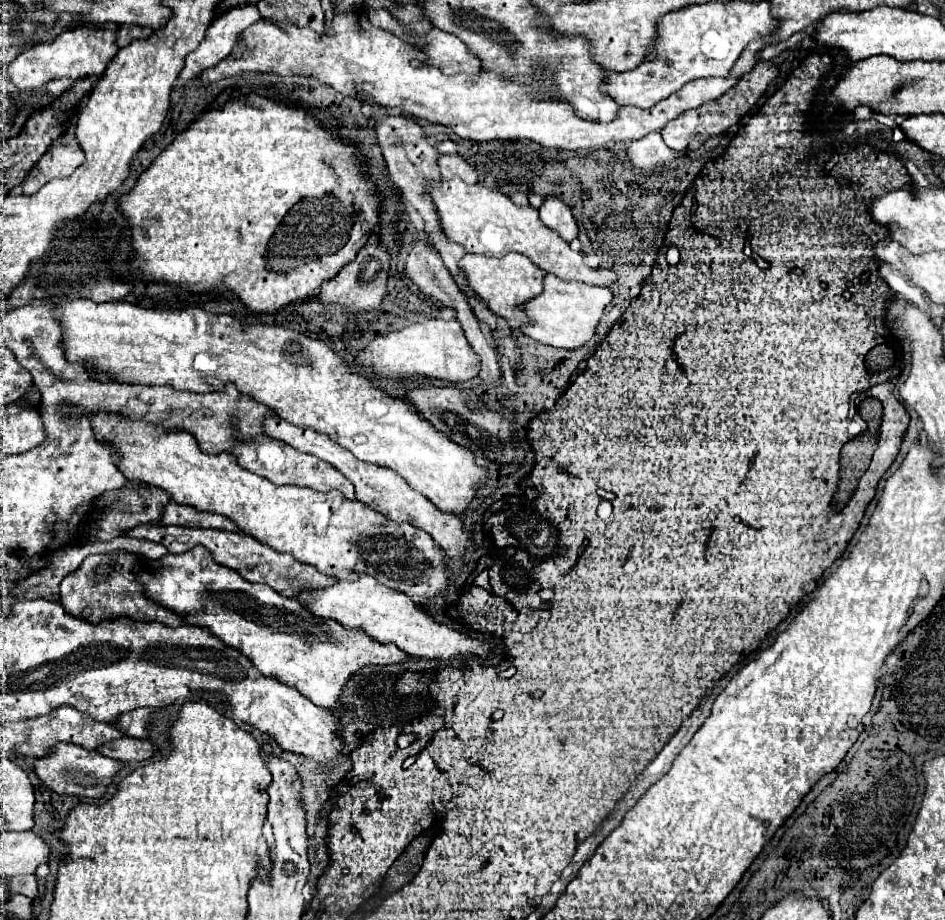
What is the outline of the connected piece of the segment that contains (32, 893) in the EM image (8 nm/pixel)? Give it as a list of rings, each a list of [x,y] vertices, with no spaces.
[[[16,875],[10,879],[12,883],[12,893],[22,893],[26,897],[36,897],[38,893],[38,885],[36,885],[36,877],[34,875]]]

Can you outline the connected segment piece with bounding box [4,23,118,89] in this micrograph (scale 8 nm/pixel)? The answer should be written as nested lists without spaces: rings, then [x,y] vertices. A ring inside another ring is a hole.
[[[106,23],[106,29],[102,29],[102,33],[90,27],[74,29],[74,33],[62,33],[62,37],[56,37],[48,45],[34,45],[22,51],[12,63],[4,65],[4,73],[18,89],[38,89],[54,79],[76,81],[84,75],[100,77],[106,71],[108,63],[118,53],[118,47],[114,45],[116,33],[118,33],[118,25],[114,23]],[[112,45],[114,45],[114,53],[112,53]]]

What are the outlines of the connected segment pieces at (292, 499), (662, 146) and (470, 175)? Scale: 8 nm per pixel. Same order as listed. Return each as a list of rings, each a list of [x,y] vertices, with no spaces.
[[[98,413],[92,419],[94,435],[100,441],[108,441],[118,455],[122,457],[118,467],[130,481],[140,481],[146,485],[156,485],[170,493],[174,501],[194,505],[198,511],[210,511],[228,517],[238,525],[240,531],[250,533],[260,543],[270,545],[278,553],[288,553],[296,557],[300,563],[314,565],[320,573],[334,577],[334,579],[354,579],[360,573],[372,575],[378,583],[390,585],[400,593],[406,593],[414,603],[424,605],[430,597],[438,595],[448,585],[446,575],[446,559],[440,547],[432,541],[432,537],[410,525],[410,523],[396,523],[382,513],[374,511],[372,507],[360,503],[358,499],[346,499],[340,491],[318,493],[308,487],[294,487],[294,485],[274,485],[268,479],[240,467],[230,453],[224,455],[206,455],[198,449],[196,439],[186,431],[164,431],[154,425],[146,425],[142,421],[124,421],[110,413]]]
[[[650,133],[638,141],[626,141],[622,143],[628,161],[642,171],[654,171],[656,165],[666,165],[672,163],[674,159],[682,157],[684,153],[670,149],[664,141],[660,133]]]
[[[440,155],[438,157],[438,167],[440,167],[440,173],[442,173],[444,179],[450,179],[450,177],[456,175],[466,183],[476,183],[478,181],[476,171],[460,155]]]

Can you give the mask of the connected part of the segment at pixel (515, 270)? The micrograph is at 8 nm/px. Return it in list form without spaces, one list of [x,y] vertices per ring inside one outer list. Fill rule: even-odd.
[[[506,253],[502,259],[494,259],[486,255],[464,255],[458,267],[464,273],[472,293],[482,303],[486,303],[494,315],[504,317],[508,321],[526,321],[526,315],[518,309],[518,305],[536,297],[542,291],[542,277],[546,275],[546,271],[538,269],[522,253]]]

